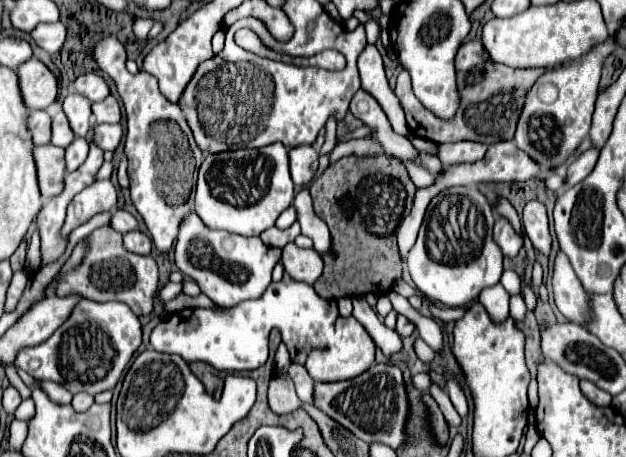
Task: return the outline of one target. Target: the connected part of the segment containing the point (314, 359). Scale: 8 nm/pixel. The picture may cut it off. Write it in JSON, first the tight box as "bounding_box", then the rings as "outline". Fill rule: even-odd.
{"bounding_box":[307,317,375,381],"outline":[[[339,317],[335,321],[335,339],[327,349],[313,349],[307,357],[307,371],[315,381],[343,381],[361,375],[375,361],[375,343],[355,317]]]}

